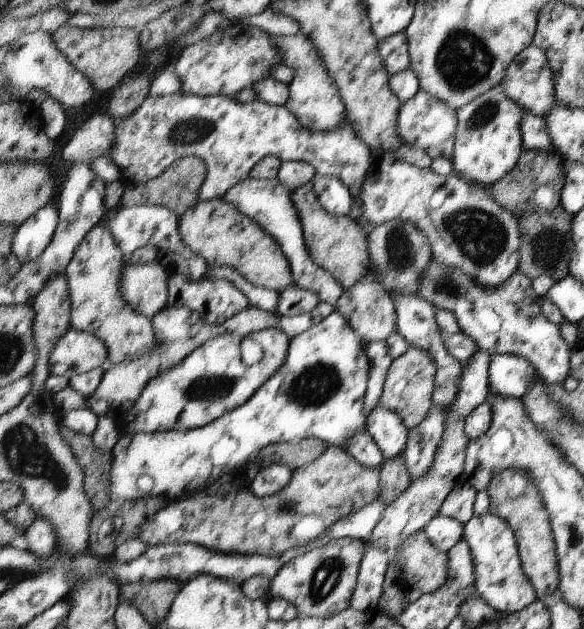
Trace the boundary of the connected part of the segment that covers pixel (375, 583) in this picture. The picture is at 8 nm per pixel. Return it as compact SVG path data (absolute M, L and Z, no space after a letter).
M365 544L364 555L358 568L356 587L350 607L365 612L376 608L382 595L386 568L391 557L374 545Z

